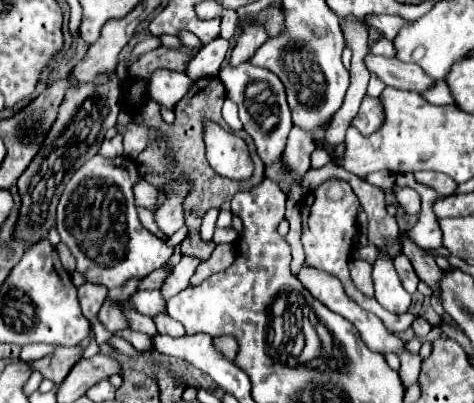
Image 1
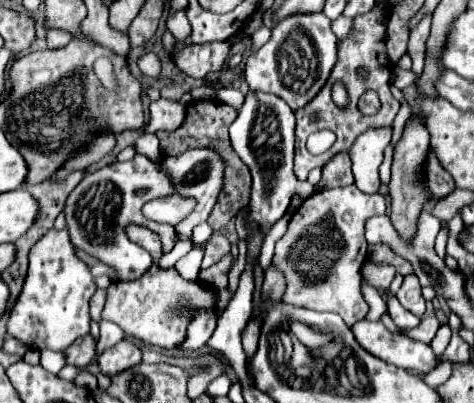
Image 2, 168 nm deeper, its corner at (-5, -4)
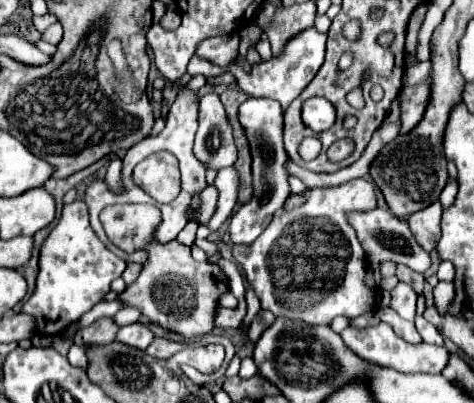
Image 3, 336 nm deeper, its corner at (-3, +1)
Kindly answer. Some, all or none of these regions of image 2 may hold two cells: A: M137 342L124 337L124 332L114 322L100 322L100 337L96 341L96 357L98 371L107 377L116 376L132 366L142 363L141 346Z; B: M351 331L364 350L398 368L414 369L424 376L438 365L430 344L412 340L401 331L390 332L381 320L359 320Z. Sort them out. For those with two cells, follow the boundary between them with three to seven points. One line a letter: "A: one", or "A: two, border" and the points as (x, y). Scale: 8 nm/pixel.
A: two, border (125, 338), (107, 348), (97, 358)
B: one

